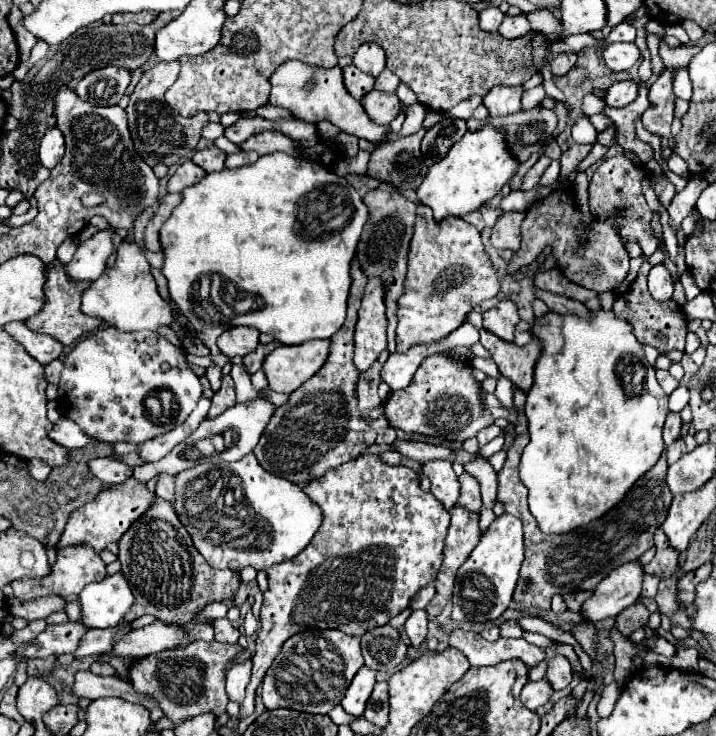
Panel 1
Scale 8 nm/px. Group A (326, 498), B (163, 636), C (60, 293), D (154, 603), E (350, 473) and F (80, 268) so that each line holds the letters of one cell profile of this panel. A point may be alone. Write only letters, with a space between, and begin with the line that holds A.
A E
B
C
D
F

